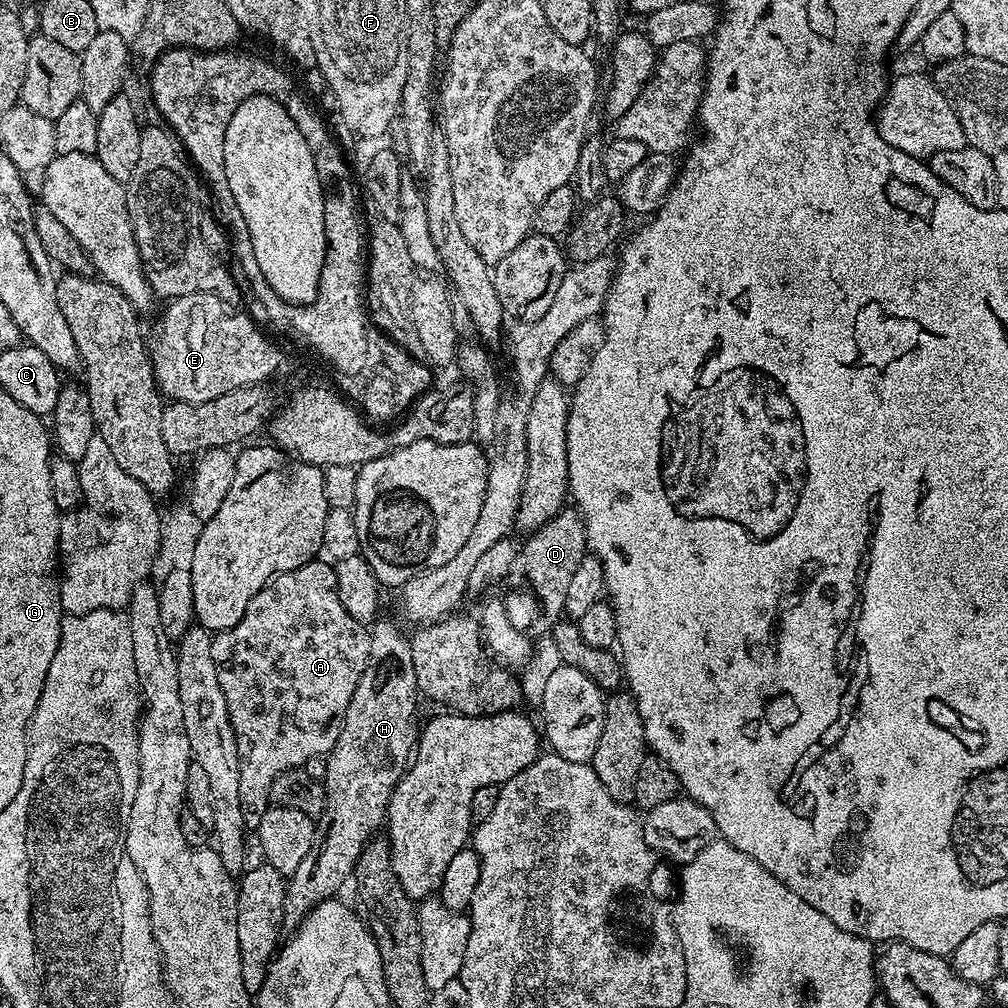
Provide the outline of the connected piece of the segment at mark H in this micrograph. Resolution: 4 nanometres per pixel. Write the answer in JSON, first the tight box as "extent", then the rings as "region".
{"extent":[285,619,421,930],"region":[[[377,619],[370,628],[370,658],[366,662],[366,670],[362,670],[362,678],[358,678],[358,690],[354,690],[354,698],[350,698],[350,706],[346,706],[338,742],[323,761],[324,813],[316,820],[314,842],[310,842],[310,850],[306,858],[302,858],[298,870],[294,870],[294,874],[286,880],[285,929],[294,930],[307,918],[314,906],[333,899],[339,893],[336,891],[343,886],[344,879],[347,876],[349,879],[355,873],[356,863],[365,844],[379,833],[376,832],[379,828],[381,831],[388,814],[392,791],[408,769],[418,743],[416,699],[421,699],[421,696],[418,678],[414,678],[414,658],[409,637],[400,633],[400,628],[394,621]]]}

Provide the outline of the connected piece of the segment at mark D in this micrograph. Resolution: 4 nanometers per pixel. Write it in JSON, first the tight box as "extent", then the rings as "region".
{"extent":[510,510,589,634],"region":[[[576,510],[559,512],[549,524],[545,524],[539,532],[529,535],[525,540],[528,541],[519,545],[510,583],[518,591],[533,592],[540,599],[540,609],[529,614],[528,624],[534,631],[548,634],[565,615],[566,593],[570,581],[574,579],[574,570],[578,570],[578,562],[582,562],[589,551],[584,520]]]}

